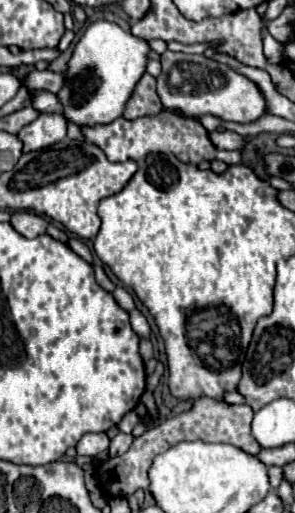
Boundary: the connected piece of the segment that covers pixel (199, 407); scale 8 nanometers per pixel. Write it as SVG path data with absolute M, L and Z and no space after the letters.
M196 399L190 411L180 413L172 419L166 419L166 421L150 427L148 431L144 431L140 437L134 439L132 447L124 455L108 461L106 467L100 469L102 489L108 495L122 495L122 497L132 495L136 489L146 489L148 469L150 469L150 463L154 461L154 457L180 441L202 439L202 441L210 441L210 443L230 443L234 447L244 449L246 453L256 453L258 443L254 443L254 439L250 435L252 417L254 417L254 411L248 405L228 405L228 403L218 403L214 399Z

